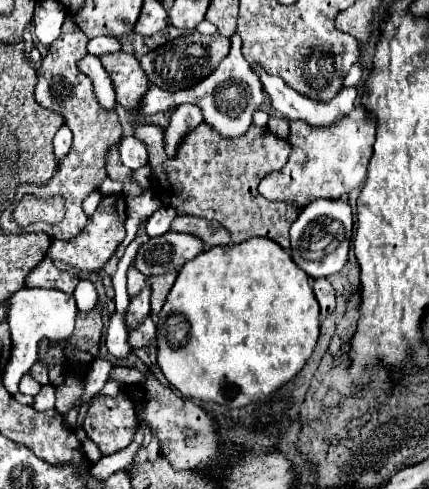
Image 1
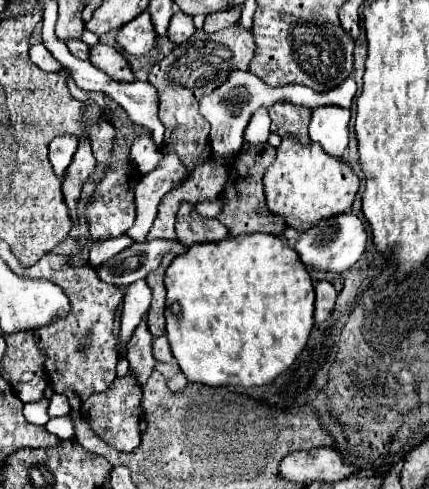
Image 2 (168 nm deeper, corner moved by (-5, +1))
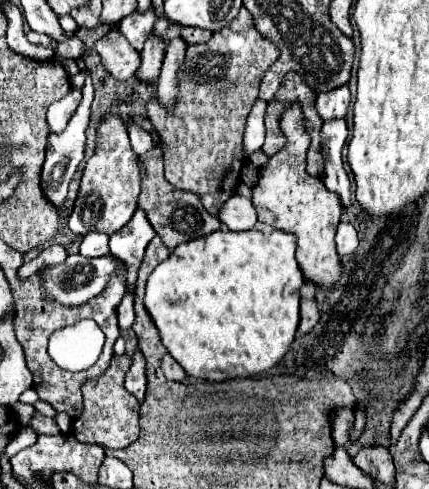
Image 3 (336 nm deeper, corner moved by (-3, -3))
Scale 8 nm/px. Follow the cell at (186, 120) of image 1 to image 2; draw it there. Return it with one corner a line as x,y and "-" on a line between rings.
165,154
153,172
141,176
139,184
135,186
135,224
127,230
127,236
131,236
131,240
145,240
149,228
153,226
153,220
157,218
157,206
161,198
181,184
181,180
185,178
183,172
185,168
179,158
175,154

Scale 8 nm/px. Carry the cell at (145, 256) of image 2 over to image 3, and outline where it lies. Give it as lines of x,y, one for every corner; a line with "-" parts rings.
69,254
63,264
45,266
41,270
41,276
43,276
43,284
45,284
49,298
53,298
65,306
79,306
79,304
85,304
87,300
91,300
93,296
101,294
107,288
107,284
111,282
111,278
121,272
127,274
129,266
125,262
113,258
111,254
101,256
101,258
85,258
81,254

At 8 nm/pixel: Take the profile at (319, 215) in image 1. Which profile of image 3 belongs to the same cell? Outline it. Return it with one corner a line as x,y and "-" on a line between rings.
341,222
339,228
337,228
337,236
335,236
335,242
337,242
337,254
343,258
343,256
353,256
353,252
357,252
359,248
359,232
353,224
349,222

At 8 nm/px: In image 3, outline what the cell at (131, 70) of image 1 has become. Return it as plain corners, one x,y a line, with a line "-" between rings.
71,36
67,40
67,44
57,44
57,54
63,56
63,58
85,58
87,56
87,48
85,48
85,42
81,42
77,36

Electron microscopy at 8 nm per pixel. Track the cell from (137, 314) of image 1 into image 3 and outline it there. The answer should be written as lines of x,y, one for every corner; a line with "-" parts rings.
135,352
133,358
131,358
131,368
125,376
125,388
137,396
139,400
143,400
145,396
145,360
143,360
143,354
141,352

